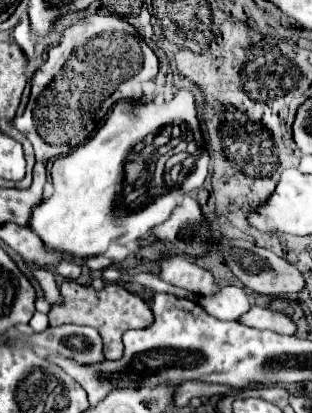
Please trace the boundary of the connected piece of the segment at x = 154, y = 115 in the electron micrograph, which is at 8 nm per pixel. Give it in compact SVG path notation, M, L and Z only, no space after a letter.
M180 90L168 104L118 102L110 110L110 114L106 116L106 122L102 124L102 128L96 132L92 140L88 140L84 146L78 146L68 156L54 160L52 170L50 170L54 194L32 208L28 228L36 236L40 236L40 240L44 242L48 250L70 254L72 258L90 258L90 256L104 254L112 242L114 244L134 242L136 238L148 234L152 226L162 224L174 210L180 196L204 184L208 176L210 156L198 154L198 158L194 160L194 166L190 168L182 184L174 184L174 186L164 184L162 188L166 190L156 194L152 202L138 204L130 208L128 212L120 210L124 162L138 142L142 142L146 136L160 134L162 128L176 122L178 126L186 124L188 130L200 130L198 120L196 120L196 110L194 110L194 98L186 90Z

